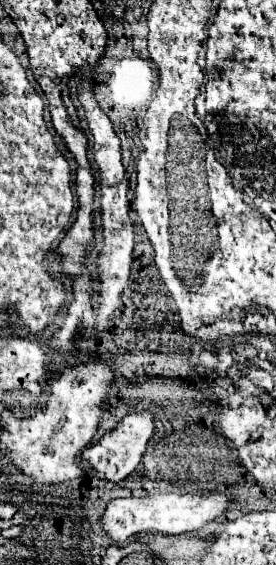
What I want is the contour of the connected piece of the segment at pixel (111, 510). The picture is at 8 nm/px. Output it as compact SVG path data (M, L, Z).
M212 492L210 496L174 496L174 494L154 494L146 498L116 498L106 504L102 514L102 530L116 542L124 544L130 536L140 532L162 532L162 534L182 534L202 528L212 522L220 514L224 514L230 506L230 500L224 494Z

